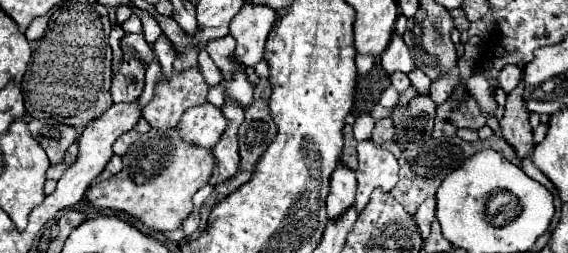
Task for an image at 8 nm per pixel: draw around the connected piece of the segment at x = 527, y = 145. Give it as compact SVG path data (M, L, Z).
M521 78L517 88L507 96L505 114L499 122L503 136L507 138L509 144L515 146L521 158L525 158L527 152L533 148L533 130L529 126L529 110L523 100L523 90L525 90L525 80Z

